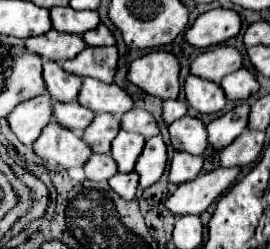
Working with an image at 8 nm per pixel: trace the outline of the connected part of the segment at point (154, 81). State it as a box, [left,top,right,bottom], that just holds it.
[127,51,179,99]

